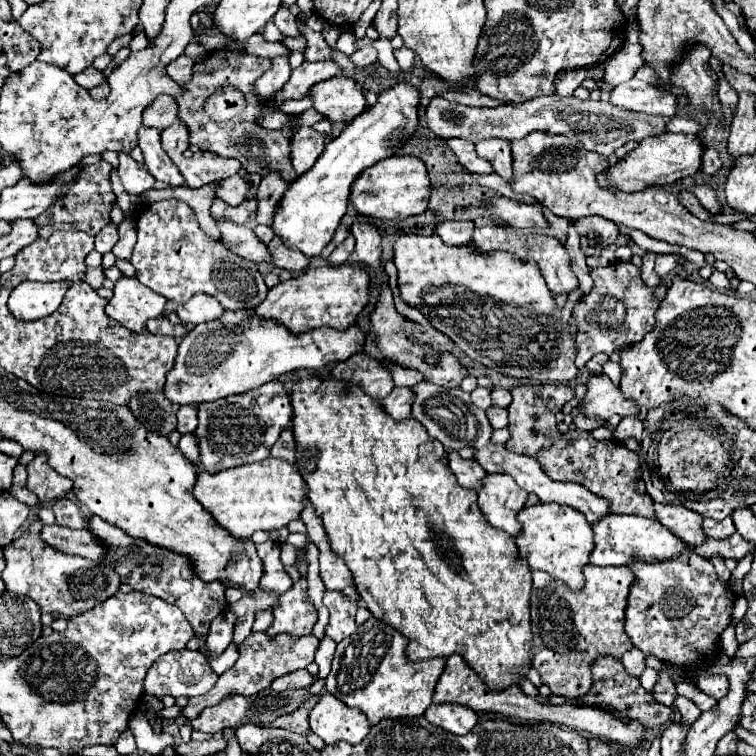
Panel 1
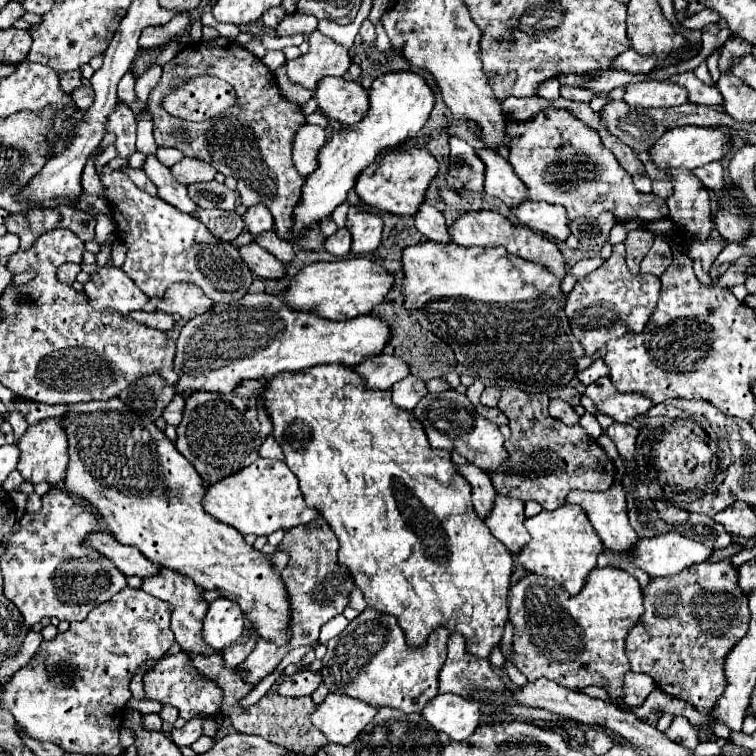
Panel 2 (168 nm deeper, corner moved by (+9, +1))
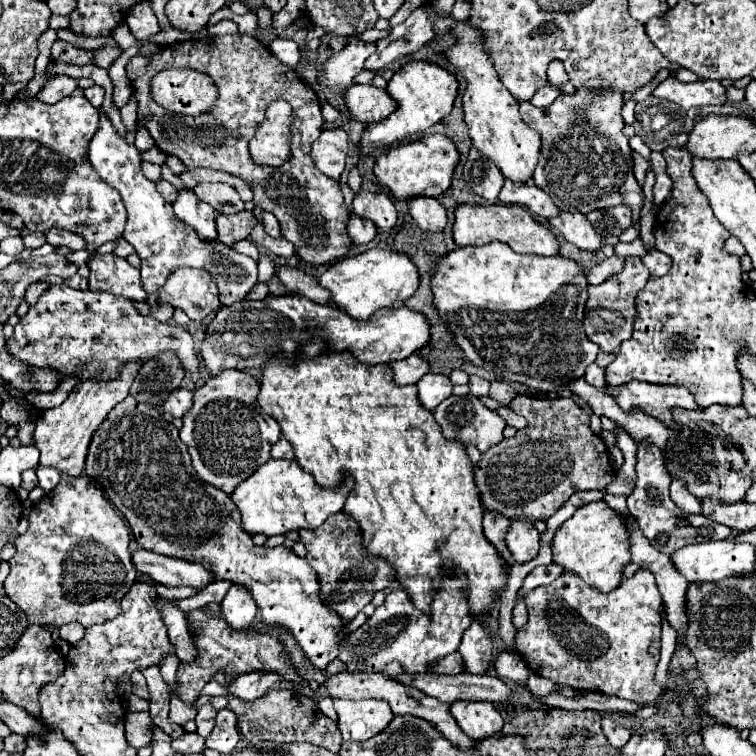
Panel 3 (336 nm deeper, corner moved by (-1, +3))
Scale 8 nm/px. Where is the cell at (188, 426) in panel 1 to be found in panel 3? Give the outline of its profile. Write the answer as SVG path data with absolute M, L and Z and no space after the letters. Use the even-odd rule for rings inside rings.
M186 389L172 391L162 405L162 409L168 411L172 417L182 417L190 407L192 407L192 391L186 391Z

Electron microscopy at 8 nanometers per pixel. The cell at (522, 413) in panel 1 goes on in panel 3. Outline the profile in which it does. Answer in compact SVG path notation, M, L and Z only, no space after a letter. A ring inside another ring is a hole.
M516 395L510 409L522 417L530 417L530 421L528 427L518 431L512 439L502 439L492 445L474 465L474 483L484 509L496 511L510 521L546 521L572 493L604 489L614 479L604 441L590 431L590 417L574 399L534 399Z

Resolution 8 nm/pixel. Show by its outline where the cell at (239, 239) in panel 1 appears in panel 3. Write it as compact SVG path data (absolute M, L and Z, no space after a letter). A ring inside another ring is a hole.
M280 267L278 269L278 277L286 285L288 291L292 291L296 295L304 295L304 297L308 297L314 303L332 305L330 293L320 287L320 283L318 283L316 277L306 275L306 273L302 273L298 269L292 269L292 267Z

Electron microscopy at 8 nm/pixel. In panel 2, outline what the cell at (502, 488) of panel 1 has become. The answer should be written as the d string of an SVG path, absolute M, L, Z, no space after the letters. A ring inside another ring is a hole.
M496 493L494 511L486 515L486 525L490 533L508 547L510 553L518 553L524 543L530 541L530 535L524 527L524 503L518 499L510 499L510 495Z

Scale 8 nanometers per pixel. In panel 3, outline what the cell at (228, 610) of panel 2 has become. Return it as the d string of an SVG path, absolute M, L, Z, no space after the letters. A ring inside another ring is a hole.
M232 585L224 601L220 603L222 615L232 629L246 629L252 625L258 613L258 605L252 601L250 595L252 593L248 593L248 589L240 589L240 585Z

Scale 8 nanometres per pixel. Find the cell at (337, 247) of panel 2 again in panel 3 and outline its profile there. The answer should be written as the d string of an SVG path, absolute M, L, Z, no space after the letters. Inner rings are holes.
M352 213L350 221L348 221L348 235L354 241L354 245L366 245L366 243L370 243L376 237L376 233L378 233L378 229L376 229L376 225L372 221L356 217Z

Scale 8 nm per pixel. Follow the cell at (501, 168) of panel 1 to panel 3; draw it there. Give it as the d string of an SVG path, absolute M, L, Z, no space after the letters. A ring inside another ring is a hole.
M506 181L498 199L502 203L524 205L534 215L540 215L544 219L552 219L552 217L556 217L556 213L560 213L560 209L552 203L552 199L542 189L538 189L532 181L524 183L524 185L514 185L514 183Z

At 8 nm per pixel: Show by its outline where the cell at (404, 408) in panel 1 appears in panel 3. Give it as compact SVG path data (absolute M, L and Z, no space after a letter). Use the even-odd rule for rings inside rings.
M428 373L418 383L418 397L422 407L434 411L436 405L440 405L446 397L452 395L452 383L446 375L440 373Z

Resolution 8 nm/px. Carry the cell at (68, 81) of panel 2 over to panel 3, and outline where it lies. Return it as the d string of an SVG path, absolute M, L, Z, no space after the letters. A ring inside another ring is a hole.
M58 75L58 77L46 81L46 85L40 89L36 99L40 99L42 103L56 103L56 101L68 97L74 89L78 89L76 79L66 77L66 75Z

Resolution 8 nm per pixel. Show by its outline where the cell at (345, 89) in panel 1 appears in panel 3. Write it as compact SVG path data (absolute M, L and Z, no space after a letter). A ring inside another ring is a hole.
M350 85L344 101L352 117L360 123L378 123L398 107L386 89L378 89L374 85Z

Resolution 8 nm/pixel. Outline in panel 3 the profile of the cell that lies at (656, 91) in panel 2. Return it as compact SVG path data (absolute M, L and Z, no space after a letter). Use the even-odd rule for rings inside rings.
M674 77L664 79L656 91L654 97L668 99L682 109L690 109L694 105L724 105L726 103L726 89L720 81L696 81L696 83L680 83Z

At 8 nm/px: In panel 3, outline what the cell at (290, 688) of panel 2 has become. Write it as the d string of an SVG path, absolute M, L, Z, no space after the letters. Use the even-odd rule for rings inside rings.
M340 673L340 675L332 675L326 681L326 689L328 689L332 699L384 699L384 701L390 703L394 715L414 715L414 717L420 717L420 719L436 725L436 729L440 729L440 733L444 733L444 739L454 743L456 749L464 749L464 751L476 749L476 739L468 737L456 725L456 719L450 713L450 705L444 705L442 701L436 701L434 697L426 697L424 693L420 693L414 687L396 683L388 677L384 677L382 673Z

